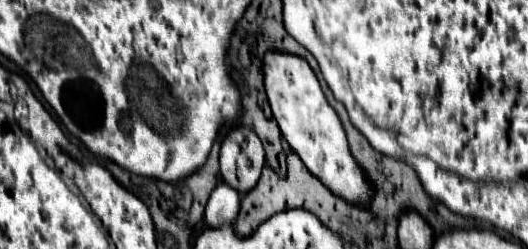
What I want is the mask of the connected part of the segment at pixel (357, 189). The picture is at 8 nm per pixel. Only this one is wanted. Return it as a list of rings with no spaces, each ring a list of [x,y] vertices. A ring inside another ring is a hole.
[[[267,52],[263,62],[265,62],[263,66],[265,94],[283,138],[299,154],[307,170],[313,176],[317,176],[333,194],[345,198],[347,202],[369,206],[369,198],[373,198],[373,190],[369,190],[369,182],[361,172],[361,166],[351,156],[343,132],[343,124],[337,112],[325,100],[319,80],[311,70],[311,66],[301,56],[277,54],[277,52]]]

